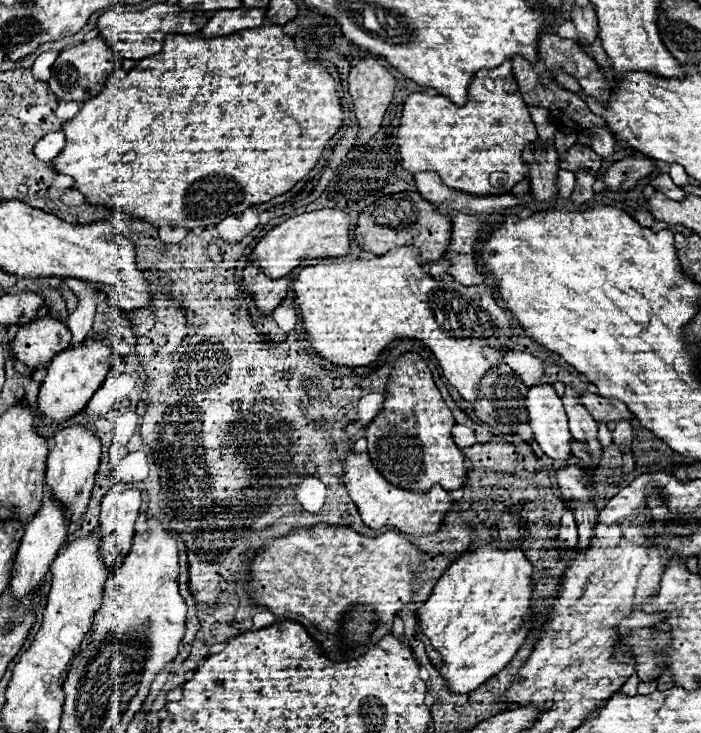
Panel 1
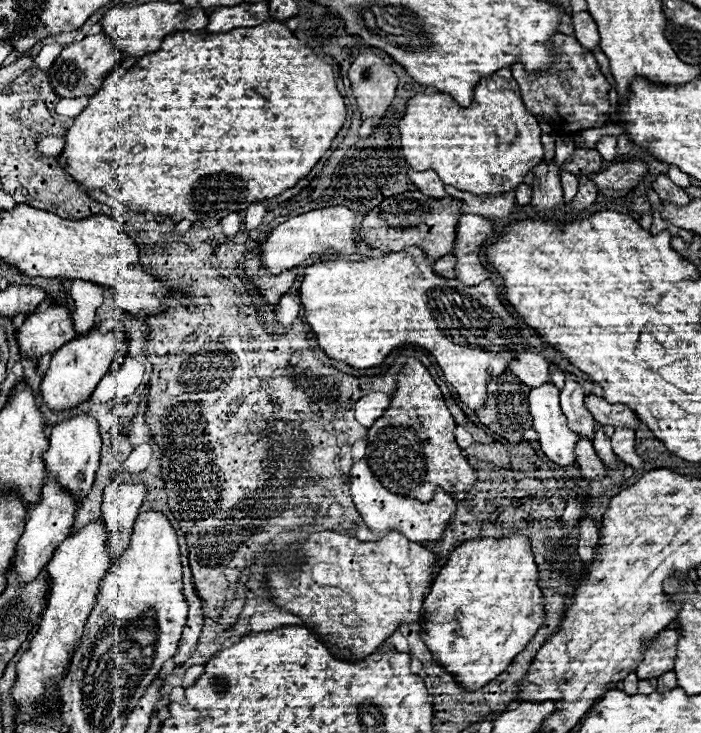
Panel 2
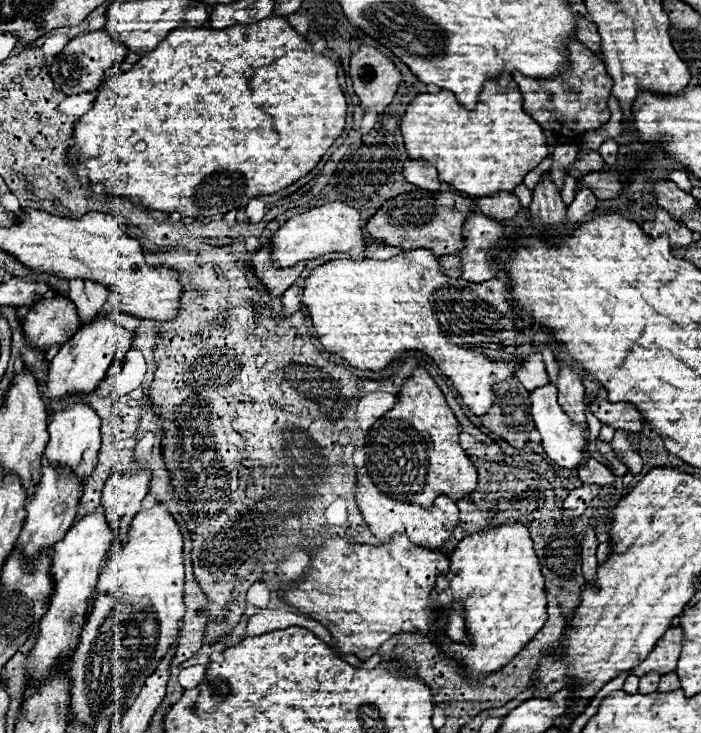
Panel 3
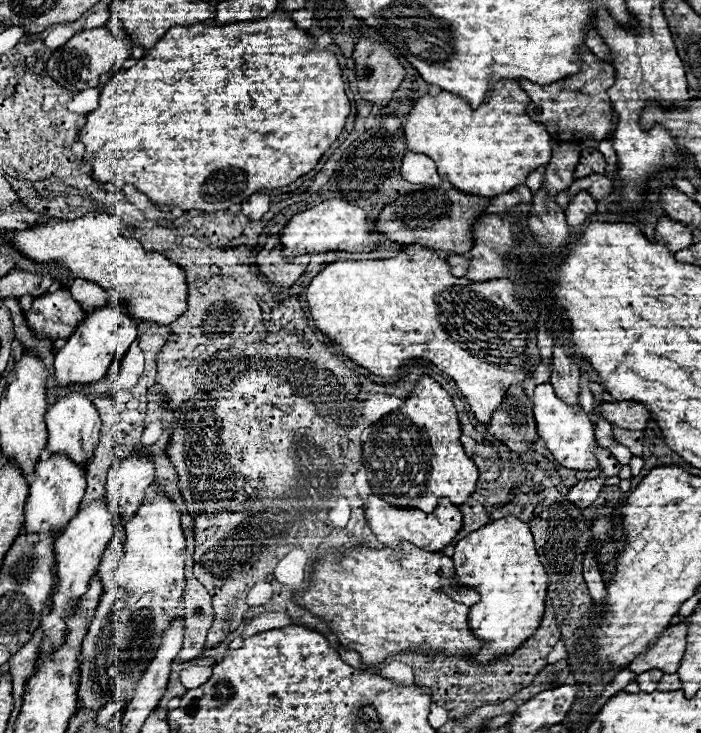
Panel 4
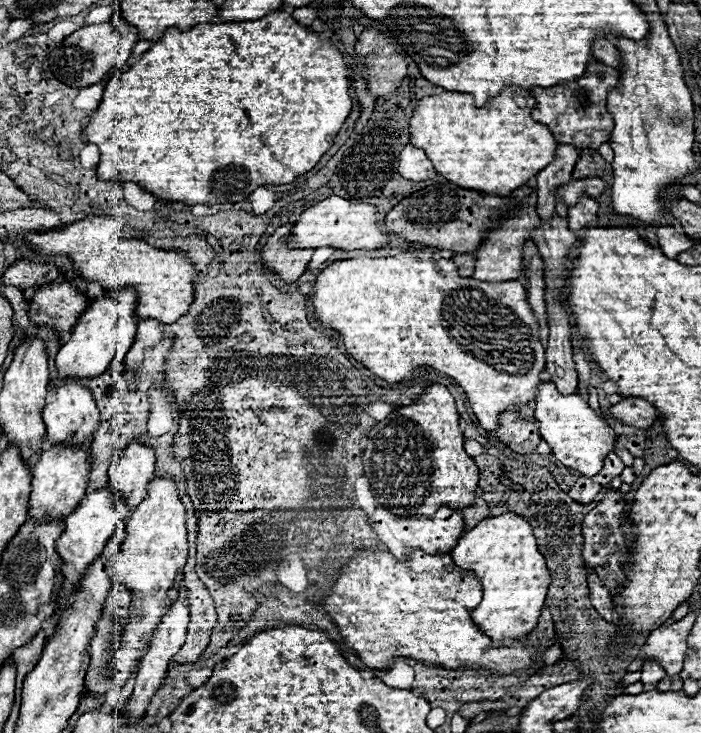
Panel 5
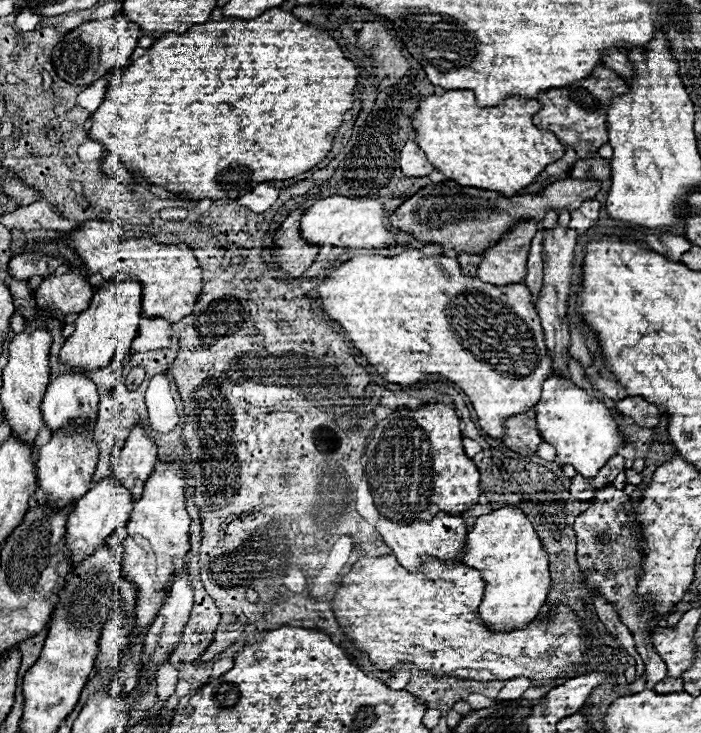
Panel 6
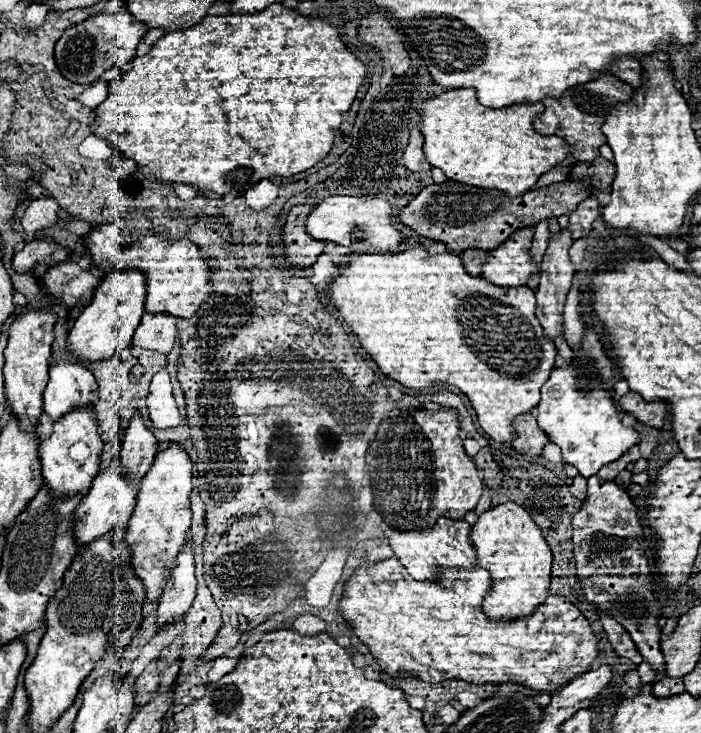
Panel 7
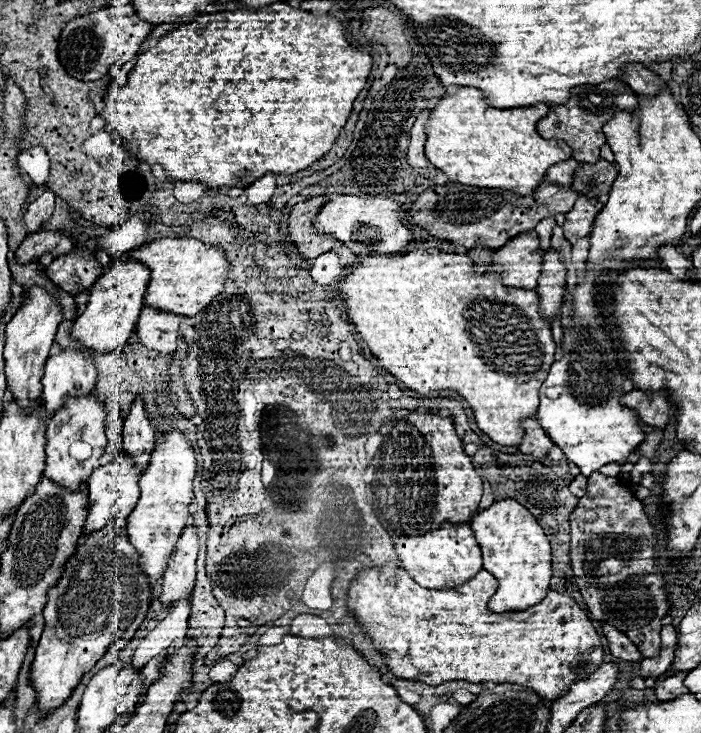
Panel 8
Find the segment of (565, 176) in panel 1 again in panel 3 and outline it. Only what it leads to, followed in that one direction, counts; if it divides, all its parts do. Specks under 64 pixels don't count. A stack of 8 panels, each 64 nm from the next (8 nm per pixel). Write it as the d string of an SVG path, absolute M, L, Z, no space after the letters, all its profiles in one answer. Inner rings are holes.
M566 176L564 186L562 186L562 198L564 198L564 202L566 202L566 204L570 204L570 202L574 200L574 196L576 196L576 184L578 184L578 180L576 180L576 178Z

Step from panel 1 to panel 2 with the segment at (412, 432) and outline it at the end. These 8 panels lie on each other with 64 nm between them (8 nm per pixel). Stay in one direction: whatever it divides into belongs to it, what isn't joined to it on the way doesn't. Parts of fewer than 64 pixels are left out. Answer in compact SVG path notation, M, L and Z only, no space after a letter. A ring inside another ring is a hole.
M408 358L402 366L402 372L396 378L396 390L392 392L390 406L384 410L384 414L368 428L368 446L366 446L366 460L372 468L372 472L378 476L378 480L392 492L412 496L416 500L428 502L434 494L434 488L442 488L448 494L466 492L470 486L474 486L474 470L468 464L468 458L464 456L462 448L454 440L454 428L456 422L452 414L448 412L442 392L436 386L434 378L430 376L428 368L418 358Z

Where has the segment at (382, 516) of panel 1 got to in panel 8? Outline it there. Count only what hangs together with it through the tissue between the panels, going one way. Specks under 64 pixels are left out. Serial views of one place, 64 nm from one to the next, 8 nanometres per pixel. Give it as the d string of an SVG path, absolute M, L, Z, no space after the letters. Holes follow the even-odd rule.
M444 522L438 530L424 536L394 536L394 550L406 572L424 588L454 588L482 570L482 554L470 530L470 524Z

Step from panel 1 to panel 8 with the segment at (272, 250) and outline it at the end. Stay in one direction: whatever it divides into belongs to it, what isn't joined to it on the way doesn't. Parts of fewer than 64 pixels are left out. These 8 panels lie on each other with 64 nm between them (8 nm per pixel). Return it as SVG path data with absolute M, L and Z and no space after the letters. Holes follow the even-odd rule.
M334 194L316 214L312 222L318 234L328 234L334 240L348 246L358 256L374 254L396 254L412 240L412 232L404 228L404 212L398 202L388 196L354 196L354 194Z

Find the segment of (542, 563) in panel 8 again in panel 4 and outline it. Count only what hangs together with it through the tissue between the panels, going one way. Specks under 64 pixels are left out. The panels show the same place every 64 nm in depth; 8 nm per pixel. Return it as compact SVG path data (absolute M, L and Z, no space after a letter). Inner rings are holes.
M508 516L464 536L456 544L452 560L456 570L454 584L480 594L480 600L470 606L468 624L474 636L482 640L482 648L468 660L478 666L492 666L516 652L540 628L544 618L548 576L534 550L534 538L526 522Z

